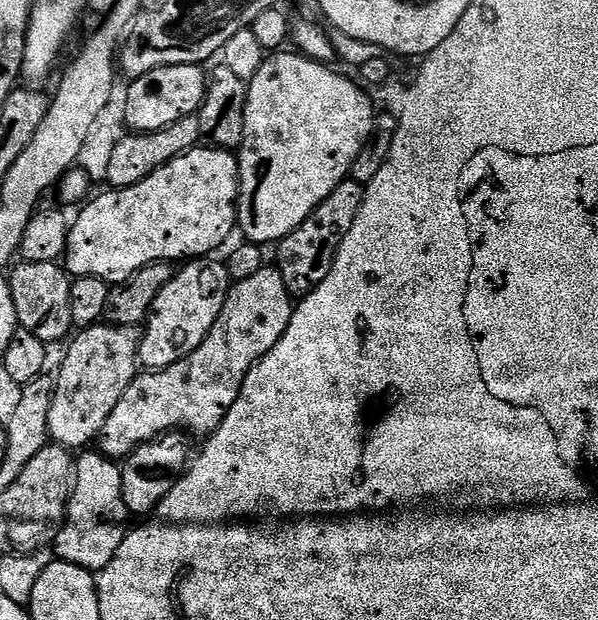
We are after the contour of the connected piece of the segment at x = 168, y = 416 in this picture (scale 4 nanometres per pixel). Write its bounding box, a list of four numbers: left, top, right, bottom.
[97,266,295,461]

